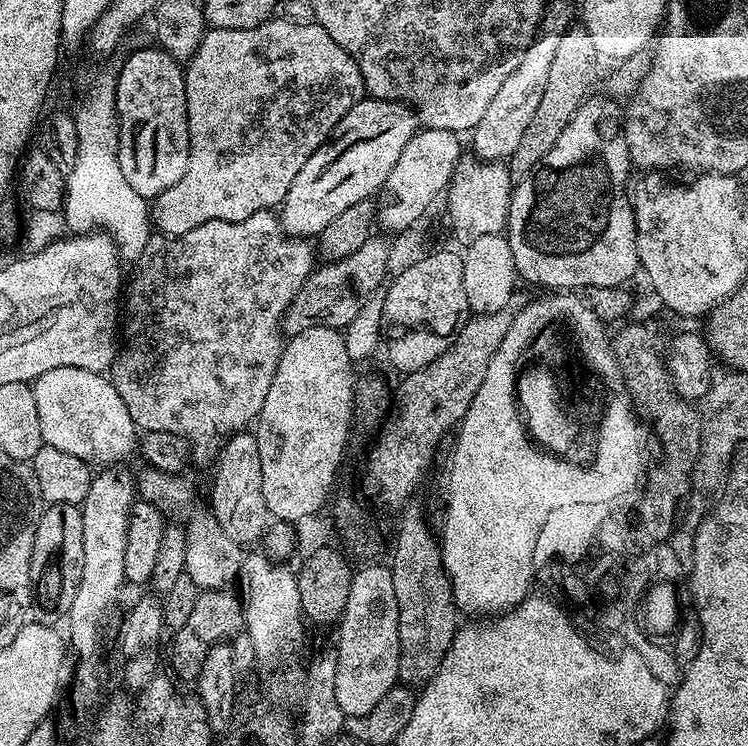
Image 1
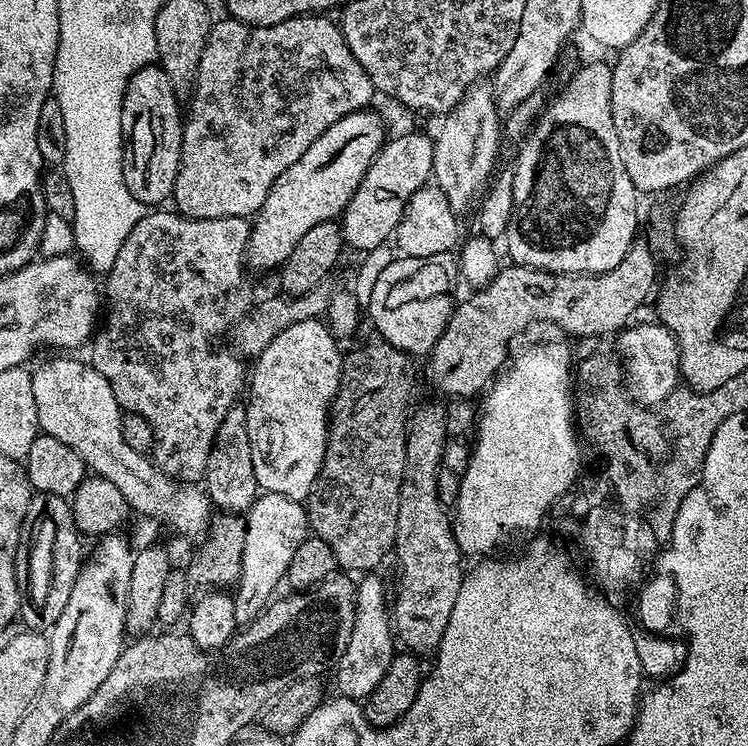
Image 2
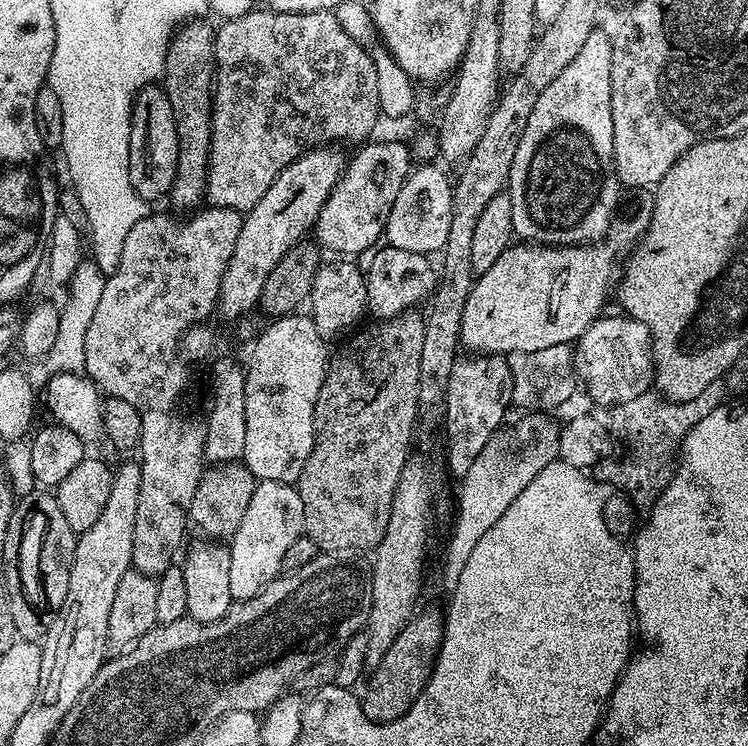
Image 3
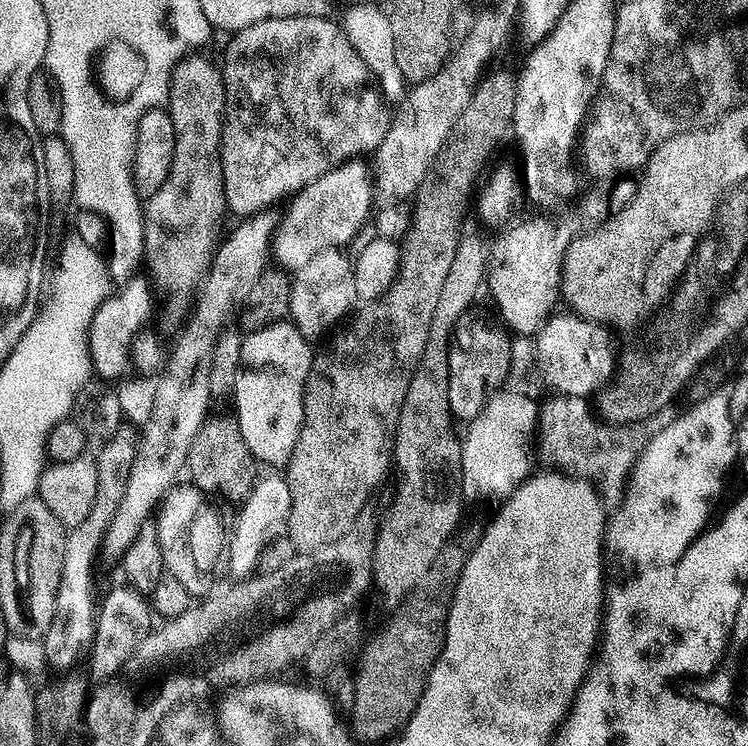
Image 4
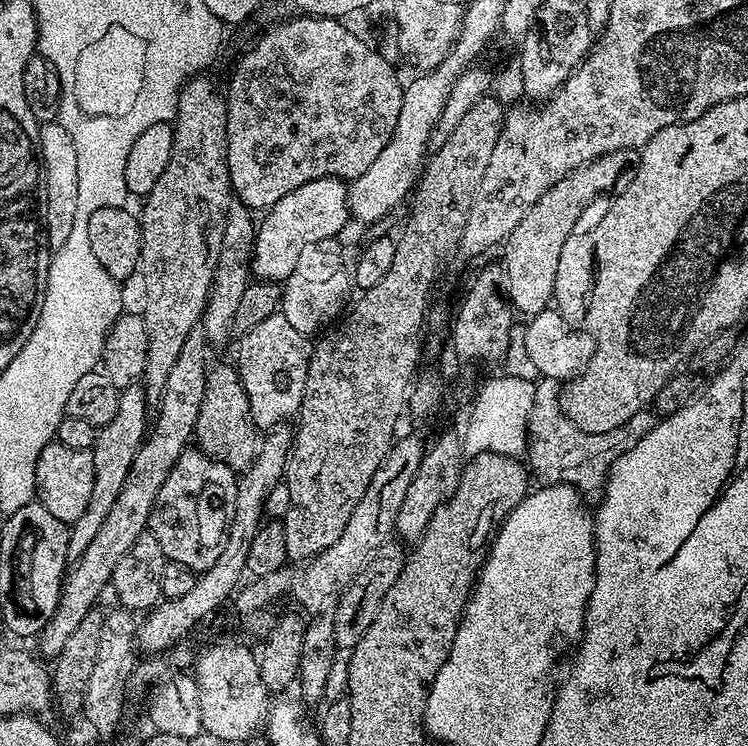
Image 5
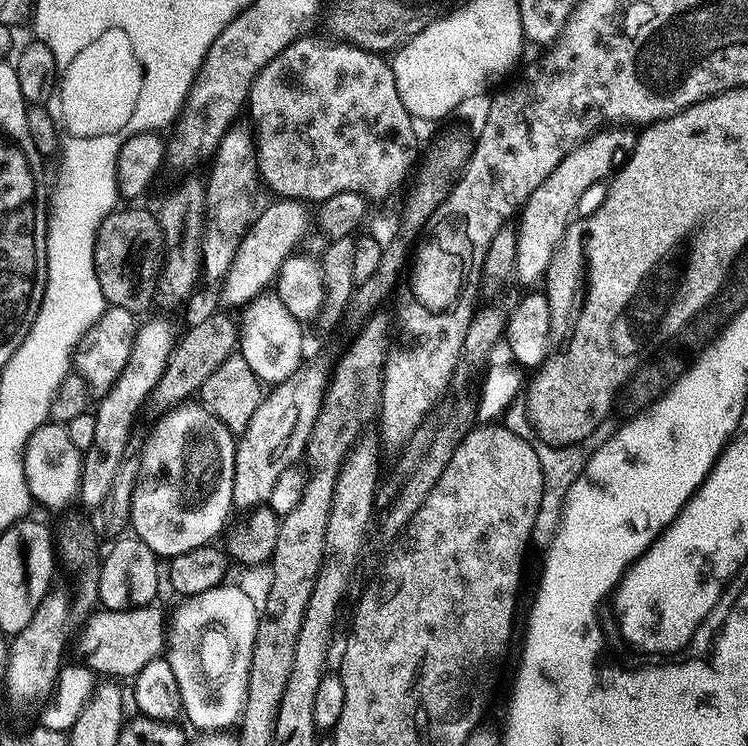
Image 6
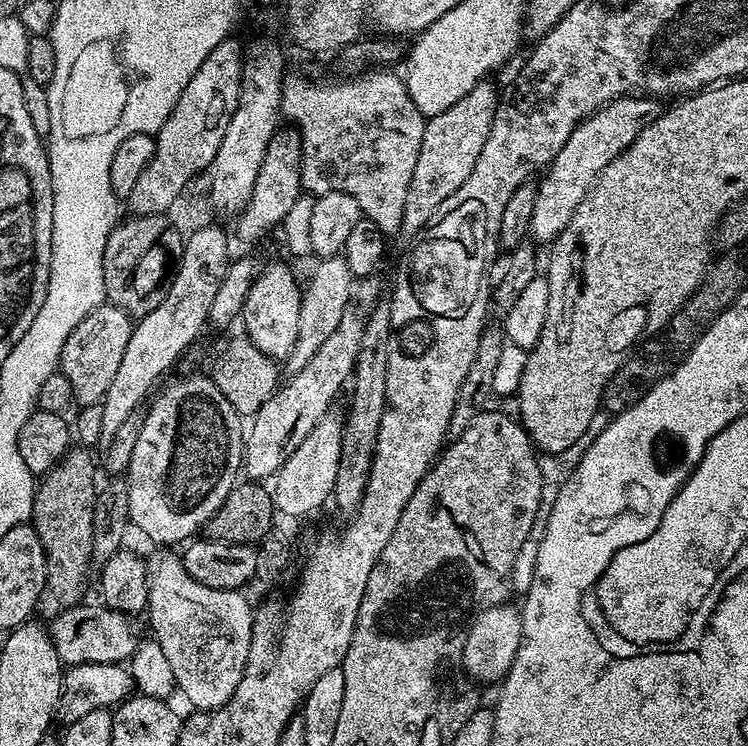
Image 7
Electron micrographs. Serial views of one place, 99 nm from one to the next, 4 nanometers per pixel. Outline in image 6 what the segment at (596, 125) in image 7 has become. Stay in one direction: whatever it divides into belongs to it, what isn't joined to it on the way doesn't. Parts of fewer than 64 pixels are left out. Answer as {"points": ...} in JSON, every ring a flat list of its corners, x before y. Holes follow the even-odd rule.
{"points":[[593,135,574,150,570,150,570,154,566,154,562,162,558,162,558,166,550,170,550,178,546,178,546,182,542,182,542,186,538,186,534,194,530,194,518,216,520,226,515,229,517,236,515,279,520,279,524,284,532,284,539,276,541,279,547,273,552,256,564,237,564,231,577,215,576,207,579,206,580,199,600,179,603,181,613,171,617,163,616,151,619,150,620,144,614,137,604,135]]}

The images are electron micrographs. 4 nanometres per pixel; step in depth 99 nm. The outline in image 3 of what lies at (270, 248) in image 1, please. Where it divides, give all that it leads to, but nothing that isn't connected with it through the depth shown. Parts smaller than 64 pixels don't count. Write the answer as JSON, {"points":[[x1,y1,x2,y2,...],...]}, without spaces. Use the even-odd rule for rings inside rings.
{"points":[[211,206,201,207,189,216,192,216,189,220,179,220,176,216,149,214,140,219,130,234,126,234,126,242,122,242,122,258,116,271,104,281,102,296,86,329,85,340,83,371,88,379,101,393,122,398,122,402,130,402,140,411,140,489,138,514,134,514,132,568,157,578,173,567,172,551,180,540,180,531,190,524,184,503,192,497,194,490,198,490,200,476,206,467,205,421,183,416,176,405,188,384,190,370,189,365,179,358,179,340,188,327,207,321,207,316,216,312,222,274,230,262,230,254,234,254,234,242,238,242,238,230,242,230,244,221,241,213]]}

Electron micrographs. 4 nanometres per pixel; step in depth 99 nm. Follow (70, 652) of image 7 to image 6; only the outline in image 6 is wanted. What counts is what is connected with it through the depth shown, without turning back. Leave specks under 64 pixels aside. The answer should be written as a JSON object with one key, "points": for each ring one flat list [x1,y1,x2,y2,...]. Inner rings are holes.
{"points":[[153,602,140,608,93,612,83,625,84,633,80,636,80,648,88,655,87,667,96,674,102,672,106,678,135,678,148,662,159,657,166,648,166,612,164,616,158,605]]}

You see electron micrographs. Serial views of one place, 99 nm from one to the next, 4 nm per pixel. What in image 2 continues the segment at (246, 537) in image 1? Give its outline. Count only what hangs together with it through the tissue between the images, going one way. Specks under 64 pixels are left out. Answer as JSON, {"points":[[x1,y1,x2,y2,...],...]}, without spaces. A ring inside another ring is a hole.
{"points":[[232,407,226,418,222,418,222,426,218,426,218,434,210,450,203,483,206,485,208,499,225,513,244,514,255,503,258,489,254,478,254,458,250,450,250,430,246,430,246,414,243,407]]}

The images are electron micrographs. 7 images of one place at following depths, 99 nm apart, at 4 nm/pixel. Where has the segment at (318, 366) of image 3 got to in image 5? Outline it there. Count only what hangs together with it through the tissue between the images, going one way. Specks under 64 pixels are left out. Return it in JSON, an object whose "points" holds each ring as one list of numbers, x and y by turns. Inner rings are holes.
{"points":[[275,314,250,329,239,343,238,371,246,390,251,423,263,430,275,429,285,423,287,416,299,413,308,373,309,341,282,314]]}

